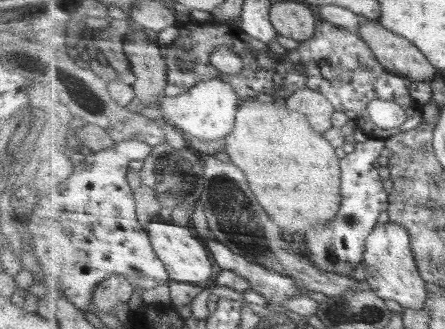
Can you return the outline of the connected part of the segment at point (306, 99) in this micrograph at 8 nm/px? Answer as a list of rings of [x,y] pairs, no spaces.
[[[303,88],[289,97],[286,105],[308,115],[316,131],[325,133],[334,129],[333,116],[337,112],[336,107],[324,93]]]

